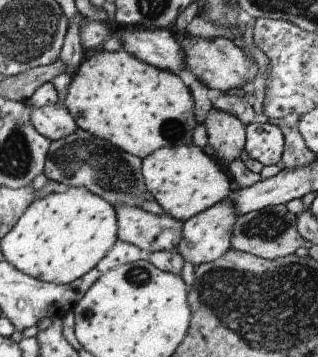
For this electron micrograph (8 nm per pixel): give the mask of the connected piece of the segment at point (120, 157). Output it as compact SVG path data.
M76 127L76 132L66 138L53 140L48 150L48 158L46 158L44 175L48 180L60 183L65 187L86 186L90 192L105 198L113 207L115 206L132 206L132 208L142 208L146 199L143 194L148 192L146 184L143 182L141 172L142 159L123 150L116 149L107 140L95 137L90 132Z

